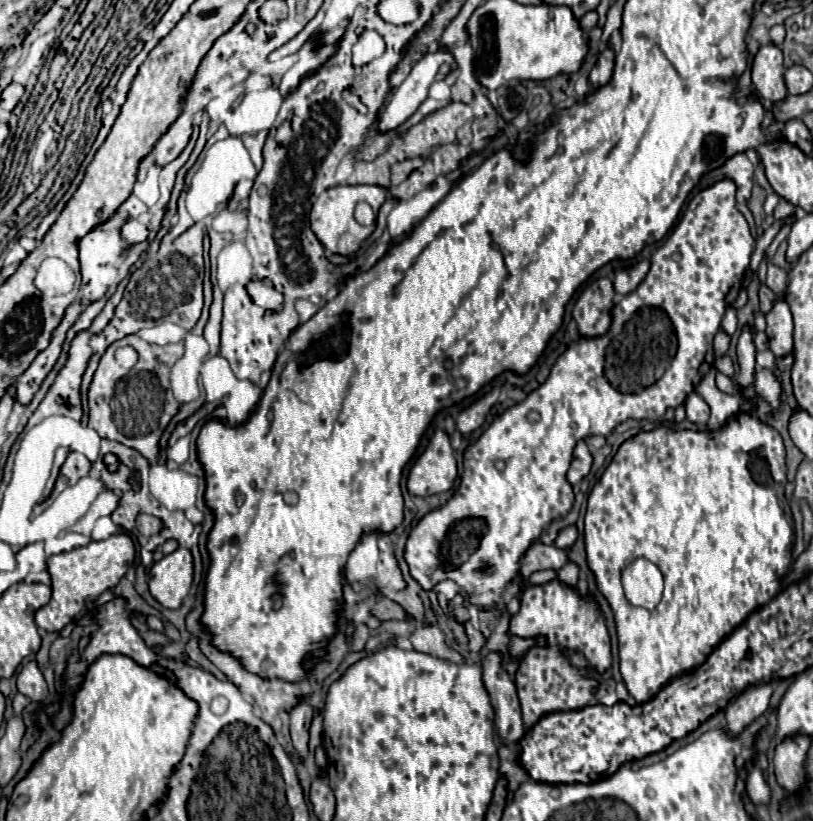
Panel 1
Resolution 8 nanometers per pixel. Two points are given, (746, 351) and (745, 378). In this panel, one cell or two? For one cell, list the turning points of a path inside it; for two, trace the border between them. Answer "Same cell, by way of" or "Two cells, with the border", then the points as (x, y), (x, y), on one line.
Same cell, by way of (746, 365)

